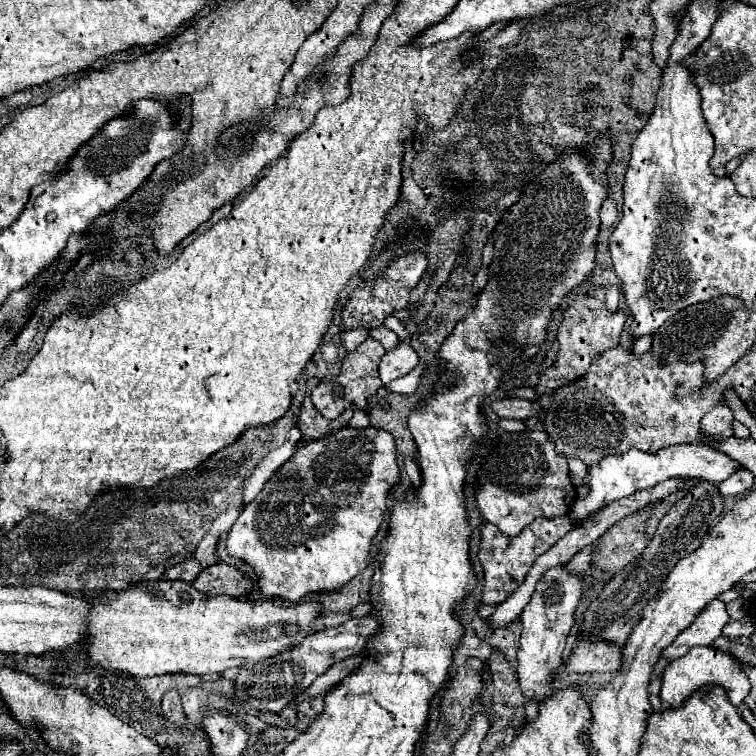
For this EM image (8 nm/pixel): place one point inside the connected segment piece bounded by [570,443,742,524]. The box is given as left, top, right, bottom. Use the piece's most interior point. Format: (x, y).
(618, 476)

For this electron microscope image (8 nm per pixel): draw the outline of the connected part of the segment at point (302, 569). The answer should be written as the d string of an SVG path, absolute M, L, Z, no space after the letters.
M342 428L334 436L302 444L240 512L226 540L228 554L252 568L258 592L264 596L298 602L310 592L336 592L368 566L372 538L384 522L388 494L398 482L396 442L386 430Z

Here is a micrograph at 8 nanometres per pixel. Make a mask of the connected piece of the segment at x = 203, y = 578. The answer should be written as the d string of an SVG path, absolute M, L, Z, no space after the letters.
M218 562L210 568L204 568L198 574L198 578L192 582L192 586L210 598L220 596L220 594L238 598L238 596L250 594L252 580L246 574L242 574L240 570Z

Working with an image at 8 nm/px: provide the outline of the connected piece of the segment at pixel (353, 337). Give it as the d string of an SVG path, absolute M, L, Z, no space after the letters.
M350 330L350 332L344 332L342 338L342 346L352 352L354 350L354 344L360 344L364 338L368 338L368 330Z

